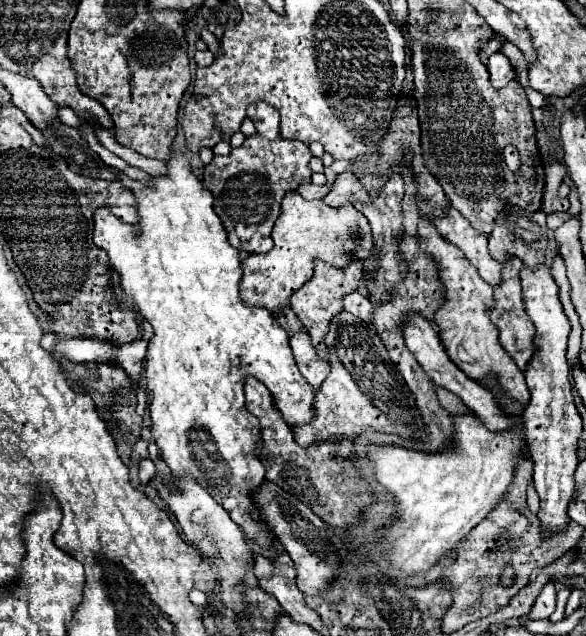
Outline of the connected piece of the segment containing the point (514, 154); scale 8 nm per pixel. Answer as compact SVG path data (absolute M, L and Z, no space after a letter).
M506 146L504 148L504 160L506 160L506 164L508 164L508 168L510 170L518 170L518 166L520 166L520 156L518 156L518 150L514 148L514 146Z

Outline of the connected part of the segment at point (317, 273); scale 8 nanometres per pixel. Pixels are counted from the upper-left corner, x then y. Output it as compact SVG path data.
M316 258L314 276L300 290L296 290L290 298L290 306L292 306L294 314L300 318L300 322L308 330L308 334L312 338L312 344L314 344L314 348L316 348L316 352L322 360L328 360L328 348L324 344L328 324L342 310L342 296L358 290L360 278L364 276L364 268L362 268L362 274L360 274L360 266L362 266L362 262L356 260L356 262L348 262L344 268L338 268L338 266L330 266L330 264Z

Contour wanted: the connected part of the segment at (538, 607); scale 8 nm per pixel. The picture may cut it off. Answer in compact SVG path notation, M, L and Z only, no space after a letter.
M550 580L538 594L534 606L532 606L532 612L528 614L528 618L532 620L540 620L540 618L550 618L550 614L554 612L556 608L556 588L554 588L554 582Z

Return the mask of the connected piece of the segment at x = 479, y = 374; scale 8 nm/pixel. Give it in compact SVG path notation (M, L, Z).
M418 216L416 240L418 248L428 252L438 264L440 282L446 288L444 304L434 312L434 324L438 326L440 340L452 362L472 380L480 380L488 372L500 374L504 390L508 390L508 394L512 394L514 398L522 398L522 402L528 402L525 375L510 358L510 354L502 348L498 340L498 328L490 322L486 314L486 306L492 306L492 286L480 278L478 270L468 262L468 258L456 244L448 242L438 234L436 226L426 216Z

